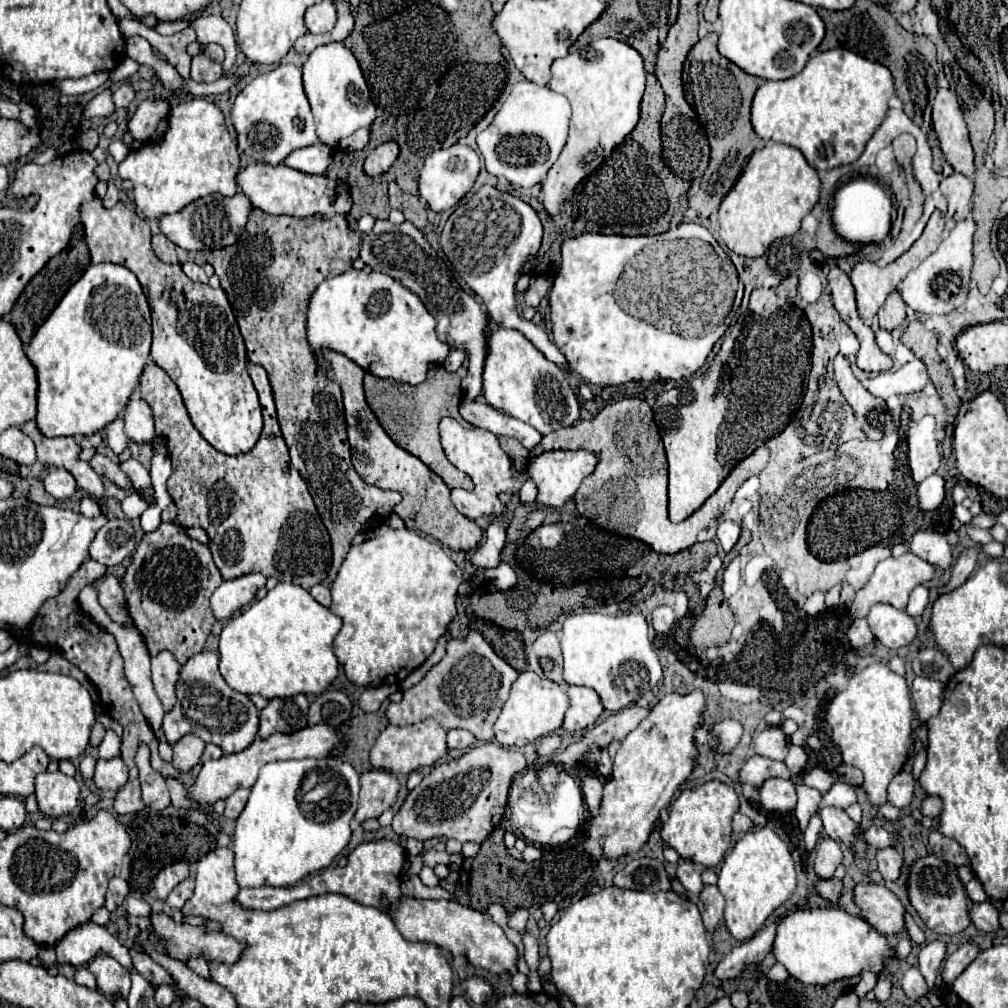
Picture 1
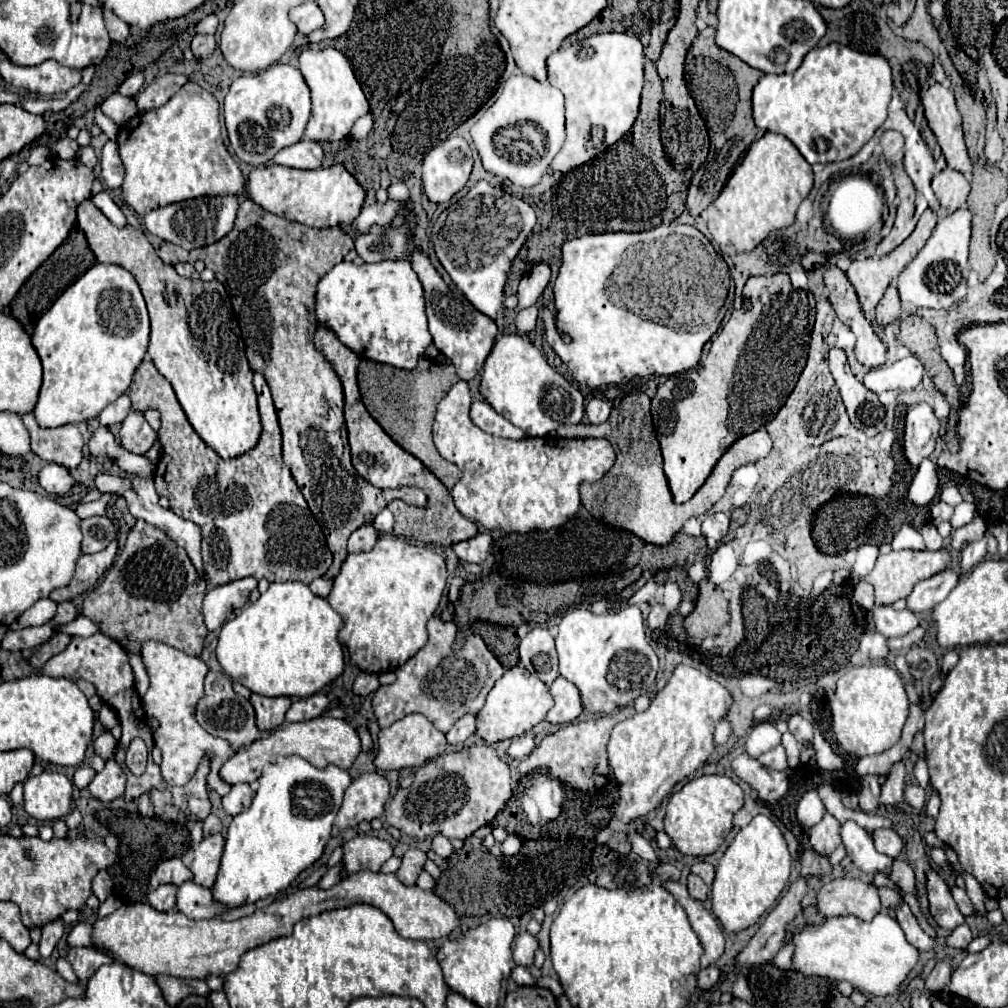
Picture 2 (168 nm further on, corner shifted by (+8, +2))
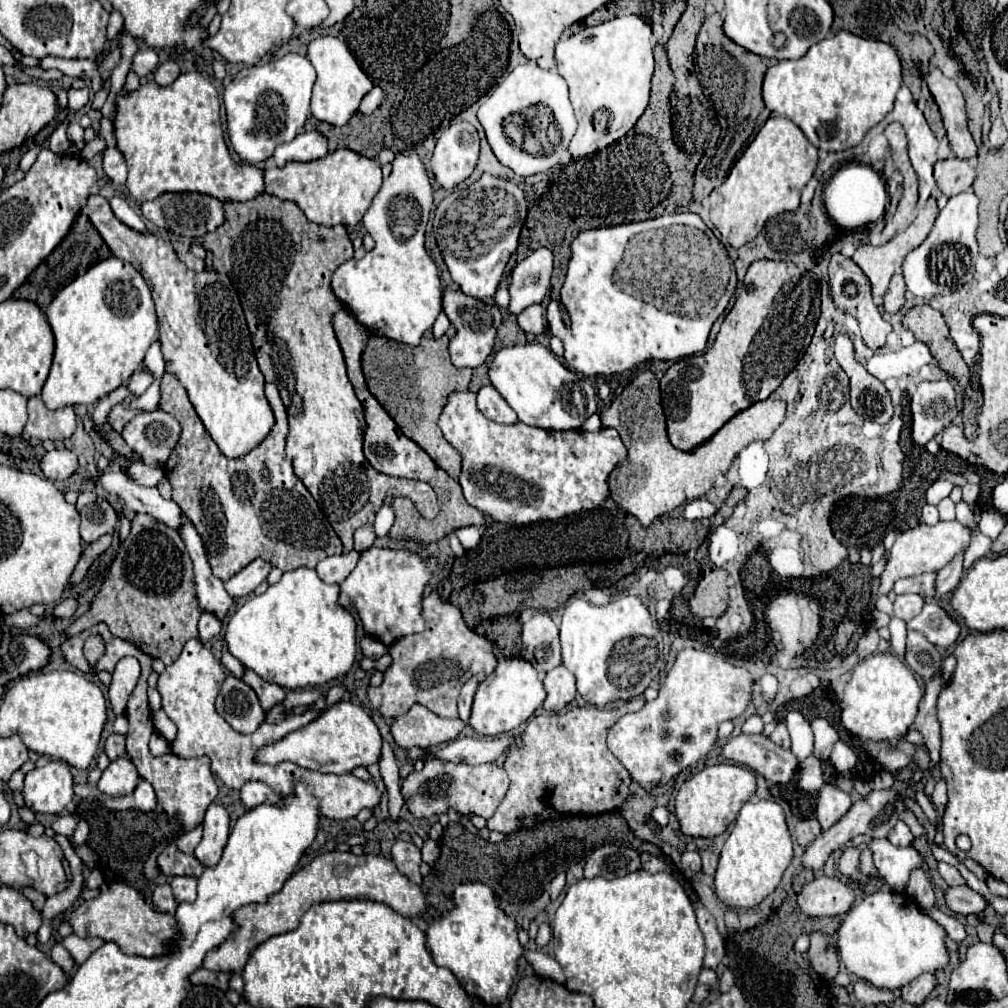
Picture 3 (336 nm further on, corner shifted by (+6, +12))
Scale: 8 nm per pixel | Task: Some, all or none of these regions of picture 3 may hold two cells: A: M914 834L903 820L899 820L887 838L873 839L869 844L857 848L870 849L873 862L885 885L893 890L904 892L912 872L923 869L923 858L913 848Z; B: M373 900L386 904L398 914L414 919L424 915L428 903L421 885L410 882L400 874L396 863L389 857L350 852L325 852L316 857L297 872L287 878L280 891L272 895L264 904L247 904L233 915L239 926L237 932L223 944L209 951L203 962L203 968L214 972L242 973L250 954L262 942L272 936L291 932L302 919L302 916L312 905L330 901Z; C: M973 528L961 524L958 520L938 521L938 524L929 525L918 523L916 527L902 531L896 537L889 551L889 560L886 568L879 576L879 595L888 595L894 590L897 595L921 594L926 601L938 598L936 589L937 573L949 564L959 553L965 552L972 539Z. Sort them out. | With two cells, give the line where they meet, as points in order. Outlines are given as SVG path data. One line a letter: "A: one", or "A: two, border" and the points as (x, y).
A: two, border (886, 839), (899, 847), (912, 847)
B: one
C: two, border (936, 573), (925, 572), (918, 575), (900, 577), (893, 584), (893, 588)

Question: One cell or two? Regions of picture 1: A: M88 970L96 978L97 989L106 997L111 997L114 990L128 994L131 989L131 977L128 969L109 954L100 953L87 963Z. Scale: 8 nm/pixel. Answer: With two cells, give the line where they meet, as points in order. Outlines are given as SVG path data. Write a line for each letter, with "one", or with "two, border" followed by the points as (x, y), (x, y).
A: one

